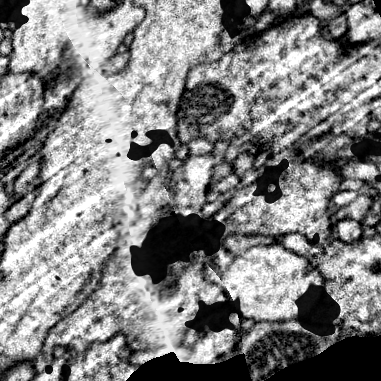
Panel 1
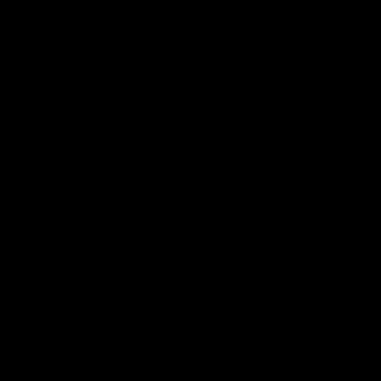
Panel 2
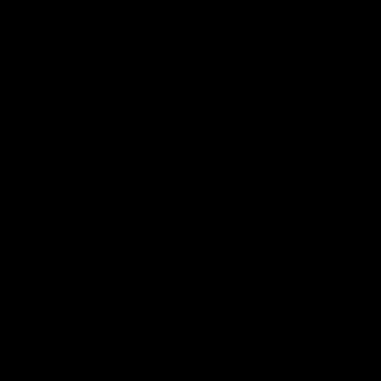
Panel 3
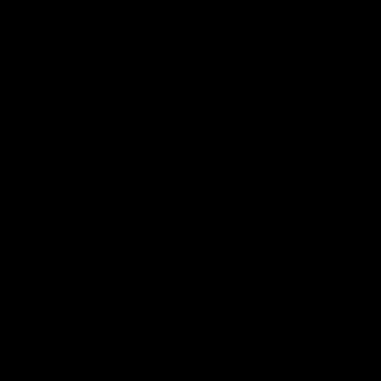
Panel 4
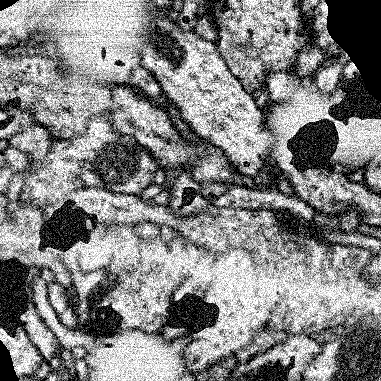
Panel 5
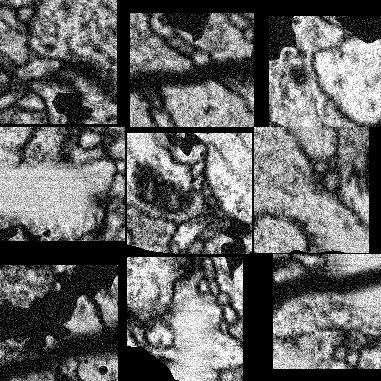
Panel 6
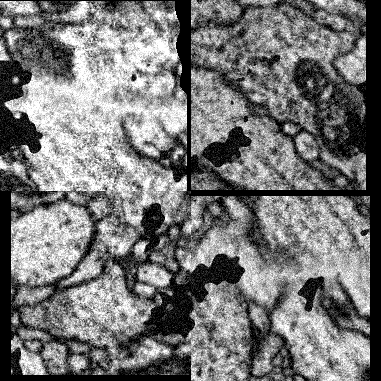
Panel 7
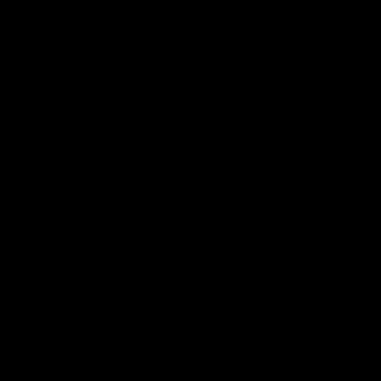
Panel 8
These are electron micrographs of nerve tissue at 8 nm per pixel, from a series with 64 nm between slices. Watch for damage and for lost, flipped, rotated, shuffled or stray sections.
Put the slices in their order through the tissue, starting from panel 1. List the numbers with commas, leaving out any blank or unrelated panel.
1, 7, 6, 5

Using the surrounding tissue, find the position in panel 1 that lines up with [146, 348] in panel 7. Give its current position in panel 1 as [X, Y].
[319, 146]

